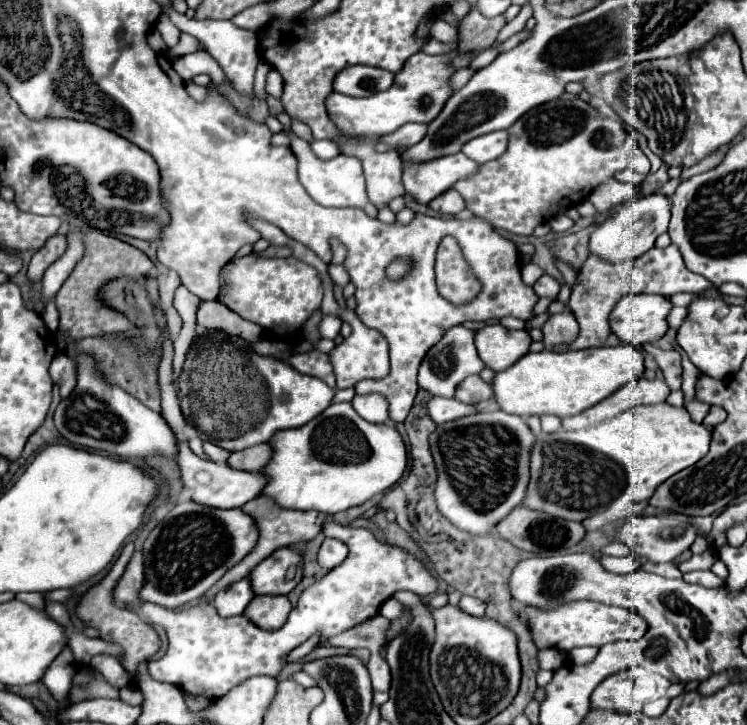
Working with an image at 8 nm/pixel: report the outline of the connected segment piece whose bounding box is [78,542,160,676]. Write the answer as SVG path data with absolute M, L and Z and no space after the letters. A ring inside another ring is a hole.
M128 542L128 544L124 546L120 558L116 560L116 564L112 566L112 570L108 572L108 576L106 576L100 584L96 584L94 588L90 588L90 590L84 594L84 598L80 600L80 604L78 604L78 616L80 616L88 626L98 628L104 640L116 642L116 644L120 644L120 646L124 648L124 662L122 662L122 666L126 668L126 672L128 672L130 676L136 674L136 668L138 668L140 662L144 662L144 660L148 660L150 656L154 656L154 654L158 652L158 648L160 648L160 638L156 636L156 632L154 632L146 622L142 622L138 614L126 610L124 606L118 606L118 604L114 602L114 598L112 598L112 592L114 592L114 588L116 588L116 582L118 582L120 576L124 574L126 564L130 562L132 554L134 554L134 544Z

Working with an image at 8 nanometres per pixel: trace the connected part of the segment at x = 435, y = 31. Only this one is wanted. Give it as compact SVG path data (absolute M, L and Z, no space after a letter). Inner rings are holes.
M434 20L432 28L430 28L430 36L436 38L436 40L440 40L440 42L454 42L458 38L458 32L448 22Z

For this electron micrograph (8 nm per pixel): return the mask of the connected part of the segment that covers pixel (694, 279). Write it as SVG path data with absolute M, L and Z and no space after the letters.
M670 244L666 248L652 248L640 258L624 264L608 264L600 262L598 258L588 258L576 278L576 284L572 286L572 296L570 296L570 310L574 312L578 324L580 324L580 336L570 344L570 346L560 346L556 350L568 352L568 350L582 350L582 348L592 348L592 346L604 346L606 336L610 334L608 326L608 316L610 310L616 306L618 298L626 294L678 294L678 292L692 292L698 294L700 290L712 288L712 284L706 278L698 278L698 274L690 272L682 256L678 252L678 246Z

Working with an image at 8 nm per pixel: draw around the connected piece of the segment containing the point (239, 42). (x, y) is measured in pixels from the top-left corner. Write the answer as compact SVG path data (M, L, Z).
M162 8L162 10L180 32L192 34L206 46L206 52L220 64L220 68L224 70L226 78L232 82L236 92L248 98L254 98L254 75L260 54L254 54L254 32L252 30L238 28L230 20L200 20L198 22L198 20L186 18L184 14L178 14L174 8Z

